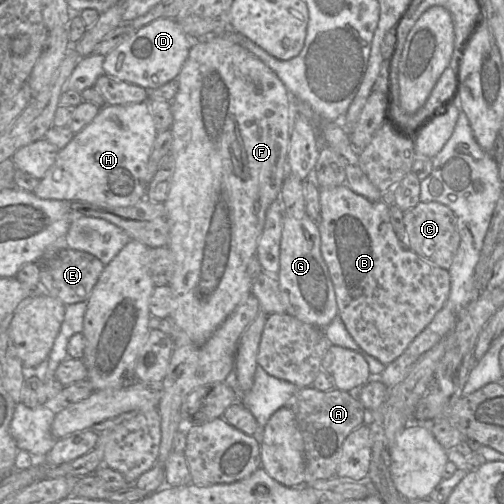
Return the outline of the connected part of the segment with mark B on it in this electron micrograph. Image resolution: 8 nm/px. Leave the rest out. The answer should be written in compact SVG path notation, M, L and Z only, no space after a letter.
M347 185L320 188L321 254L334 287L338 315L354 341L384 365L398 358L433 320L450 293L448 270L404 249L390 220L390 206L384 201L371 202L353 192Z

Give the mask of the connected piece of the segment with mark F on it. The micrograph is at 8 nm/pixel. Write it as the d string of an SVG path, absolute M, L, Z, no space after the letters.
M217 35L199 40L199 42L192 40L189 56L177 76L179 82L178 91L170 101L173 116L173 122L170 127L172 133L170 153L175 160L175 170L168 196L163 202L168 213L170 226L167 246L175 258L175 268L170 283L168 284L172 292L169 319L196 345L204 344L245 297L251 293L252 280L247 274L248 264L251 258L256 256L257 245L264 227L266 212L272 202L280 196L284 178L288 173L287 156L290 133L294 118L297 115L297 99L292 99L284 83L257 56L227 36Z

